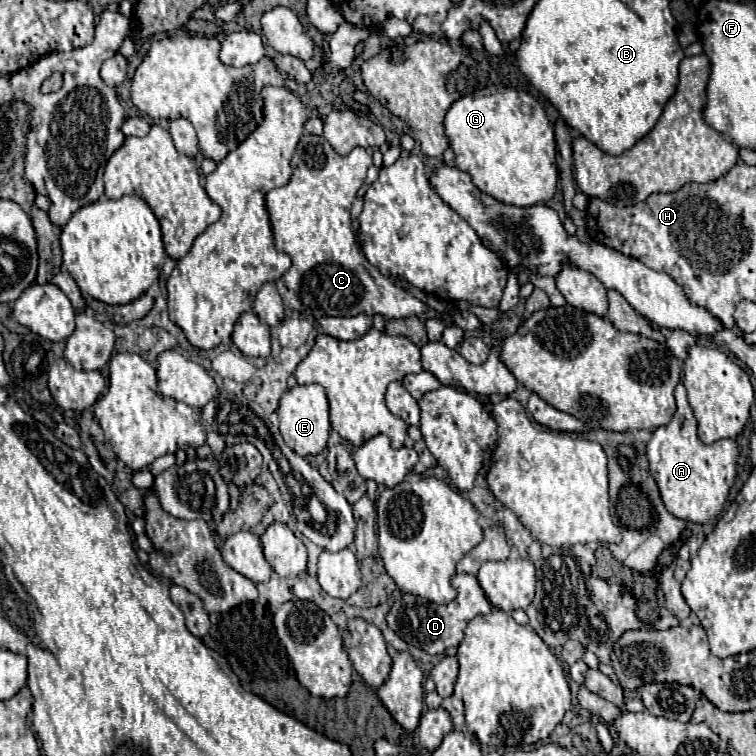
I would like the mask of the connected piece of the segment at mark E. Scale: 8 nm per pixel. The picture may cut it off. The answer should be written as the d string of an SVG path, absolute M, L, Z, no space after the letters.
M304 384L286 390L284 396L280 398L280 406L276 412L280 418L280 432L284 436L284 442L298 456L316 456L326 448L328 432L330 432L328 398L326 398L326 390L320 384Z

